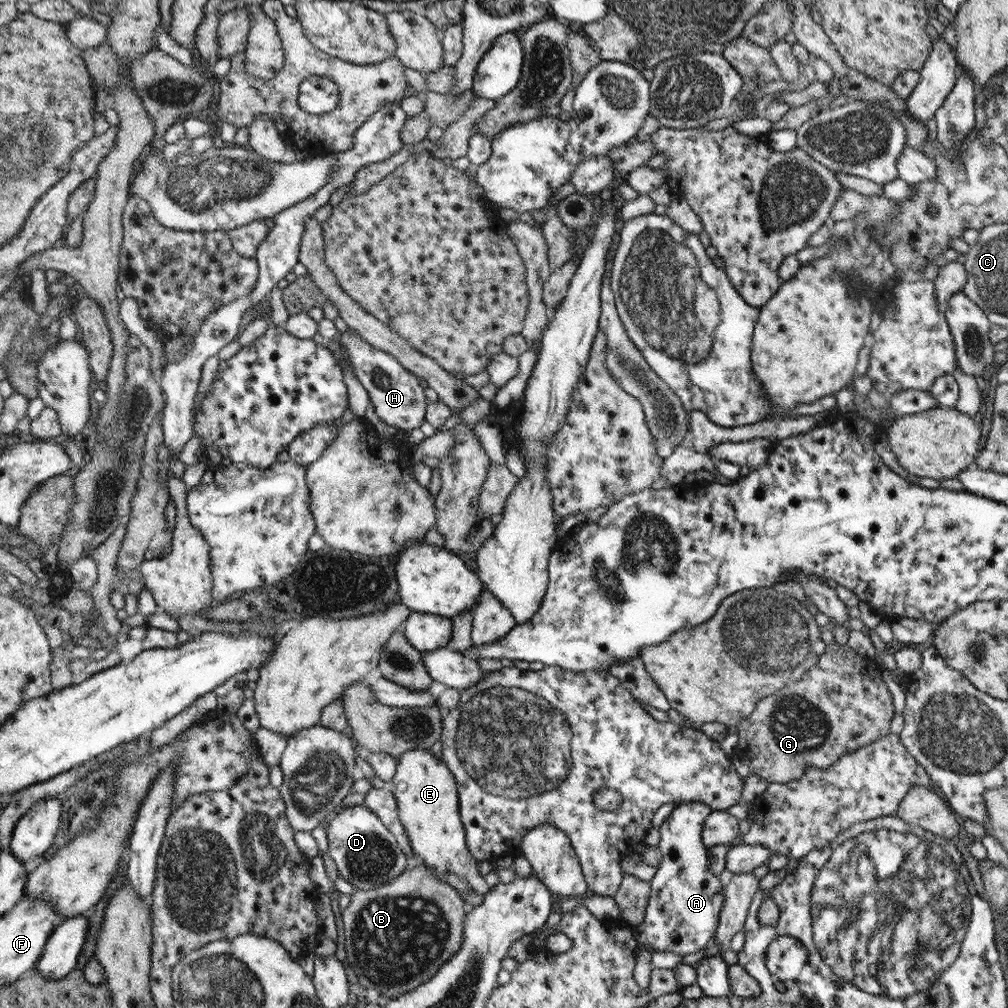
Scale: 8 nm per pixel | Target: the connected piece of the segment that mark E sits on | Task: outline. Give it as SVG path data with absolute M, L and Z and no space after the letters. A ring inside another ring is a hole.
M428 749L408 751L400 755L397 761L396 774L388 787L395 793L396 800L399 800L400 820L403 820L404 828L408 831L408 838L416 858L437 877L444 879L446 872L457 874L460 876L459 878L466 878L466 882L474 888L474 892L486 894L491 887L488 886L484 878L478 875L479 861L471 855L470 849L468 849L466 829L462 824L459 813L458 784L448 765L442 758L438 759Z

